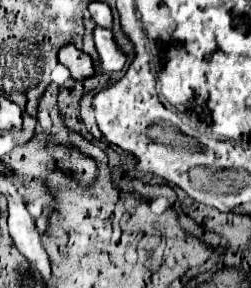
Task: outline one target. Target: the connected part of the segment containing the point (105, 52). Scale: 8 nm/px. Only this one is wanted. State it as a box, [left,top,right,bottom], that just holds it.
[94,28,128,72]

